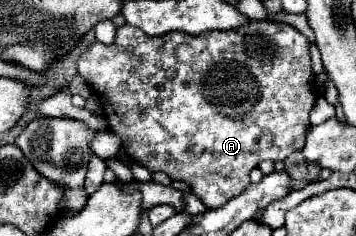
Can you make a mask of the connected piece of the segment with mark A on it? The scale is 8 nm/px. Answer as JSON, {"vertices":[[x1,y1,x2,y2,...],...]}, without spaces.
{"vertices":[[250,21,240,29,230,29,228,33,200,33,200,37,192,37,188,33,164,33,164,37,148,37,142,29,124,25,118,29,116,41,112,45,90,45,78,59,78,73,84,77,88,85,96,91,100,101,104,103,104,115,108,119,108,129,122,139,122,145,128,155,132,155,140,165,150,171,162,171,174,181,188,183,196,197,200,197,208,207,216,209,228,203,232,197,240,195,250,185,250,171,258,167,260,161,286,161,286,157,294,151,300,151,304,145,306,131,310,127,310,111,316,103,316,81,310,61,310,41,292,25,276,23,276,21]]}

